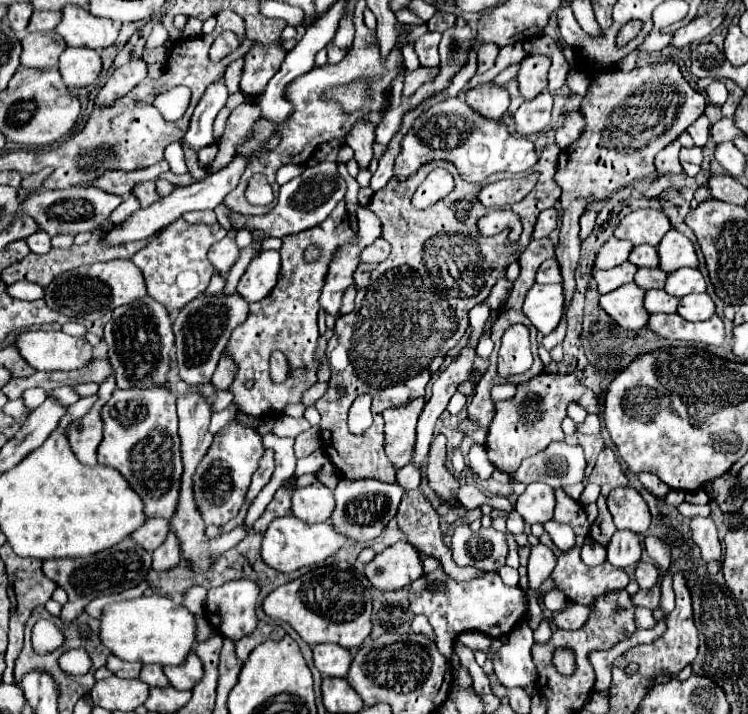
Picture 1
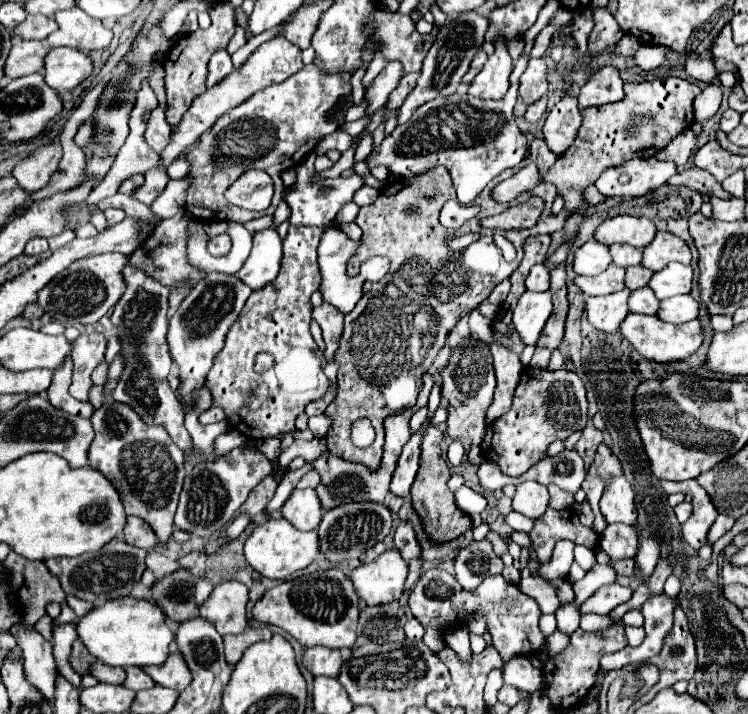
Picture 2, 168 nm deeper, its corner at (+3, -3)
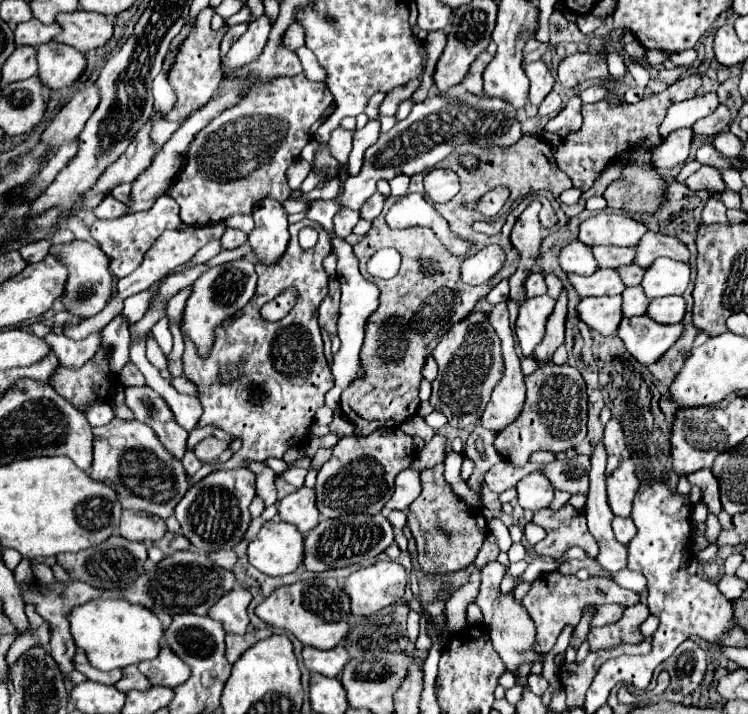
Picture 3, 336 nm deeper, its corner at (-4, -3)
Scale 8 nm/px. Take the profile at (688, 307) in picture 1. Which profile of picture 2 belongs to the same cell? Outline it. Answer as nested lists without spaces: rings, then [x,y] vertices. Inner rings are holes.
[[[673,296],[663,302],[659,302],[659,318],[669,324],[685,324],[689,320],[695,320],[699,314],[699,304],[693,296]]]

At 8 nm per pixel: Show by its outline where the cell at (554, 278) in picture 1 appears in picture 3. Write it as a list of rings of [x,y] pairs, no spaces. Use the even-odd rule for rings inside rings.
[[[532,272],[526,280],[526,296],[532,298],[532,296],[542,296],[546,292],[548,292],[548,288],[546,288],[544,276],[540,272]]]

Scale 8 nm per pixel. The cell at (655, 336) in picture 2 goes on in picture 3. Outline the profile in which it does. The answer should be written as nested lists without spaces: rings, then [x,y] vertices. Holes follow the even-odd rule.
[[[646,314],[624,318],[618,326],[618,336],[622,338],[626,350],[646,366],[658,362],[682,334],[684,324],[658,324]]]

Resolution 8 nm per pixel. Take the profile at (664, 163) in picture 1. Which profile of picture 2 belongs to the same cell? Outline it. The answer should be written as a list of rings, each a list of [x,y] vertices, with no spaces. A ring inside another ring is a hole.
[[[691,168],[691,170],[675,174],[673,178],[669,178],[669,184],[687,186],[687,188],[691,188],[695,192],[701,192],[701,194],[707,194],[707,196],[731,198],[731,194],[725,192],[723,186],[707,170],[699,170],[699,168]]]

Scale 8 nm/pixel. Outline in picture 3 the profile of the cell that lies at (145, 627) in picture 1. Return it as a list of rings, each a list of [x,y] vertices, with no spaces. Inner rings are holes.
[[[94,598],[70,614],[70,630],[76,646],[86,650],[86,656],[94,668],[114,670],[138,664],[144,660],[154,660],[160,654],[160,642],[164,636],[164,626],[154,612],[142,608],[140,604],[130,604],[128,600],[102,600]]]

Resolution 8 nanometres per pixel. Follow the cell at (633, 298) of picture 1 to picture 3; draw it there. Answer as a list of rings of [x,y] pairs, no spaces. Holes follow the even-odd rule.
[[[622,296],[610,298],[584,298],[578,304],[578,314],[584,324],[592,330],[598,330],[604,336],[616,332],[618,322],[622,320]]]

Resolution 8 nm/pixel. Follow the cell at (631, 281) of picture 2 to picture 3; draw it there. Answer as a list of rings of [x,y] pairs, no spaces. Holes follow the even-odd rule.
[[[628,264],[626,268],[618,268],[618,272],[626,286],[638,286],[642,282],[642,276],[646,274],[646,268],[642,268],[638,264]]]

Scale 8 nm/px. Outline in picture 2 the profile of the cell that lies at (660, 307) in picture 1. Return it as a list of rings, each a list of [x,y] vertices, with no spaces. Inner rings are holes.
[[[649,286],[637,288],[631,292],[629,296],[629,312],[635,314],[655,314],[659,308],[659,300],[655,298],[655,294],[651,292]]]

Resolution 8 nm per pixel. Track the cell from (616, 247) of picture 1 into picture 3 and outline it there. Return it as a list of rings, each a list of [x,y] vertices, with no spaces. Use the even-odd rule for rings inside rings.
[[[574,240],[560,252],[560,266],[568,274],[580,274],[580,276],[592,276],[598,270],[598,262],[594,260],[592,248],[582,244],[580,240]]]

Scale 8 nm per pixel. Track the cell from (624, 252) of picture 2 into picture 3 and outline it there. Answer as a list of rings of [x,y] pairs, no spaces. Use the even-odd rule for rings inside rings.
[[[598,246],[592,248],[600,268],[620,268],[624,264],[632,264],[636,250],[634,248],[614,248],[614,246]]]

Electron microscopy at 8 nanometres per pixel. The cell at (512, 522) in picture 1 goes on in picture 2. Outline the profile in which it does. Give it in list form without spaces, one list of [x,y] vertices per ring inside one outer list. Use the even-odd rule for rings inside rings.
[[[461,486],[453,496],[455,496],[455,504],[467,514],[481,514],[487,508],[487,500],[467,486]]]

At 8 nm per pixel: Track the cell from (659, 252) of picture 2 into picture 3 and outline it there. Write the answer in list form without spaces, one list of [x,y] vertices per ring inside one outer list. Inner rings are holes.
[[[646,232],[646,236],[642,236],[642,240],[636,246],[634,262],[642,268],[648,268],[660,256],[688,262],[690,250],[686,248],[686,244],[682,244],[682,240],[676,240],[674,236],[666,236],[662,232]]]

